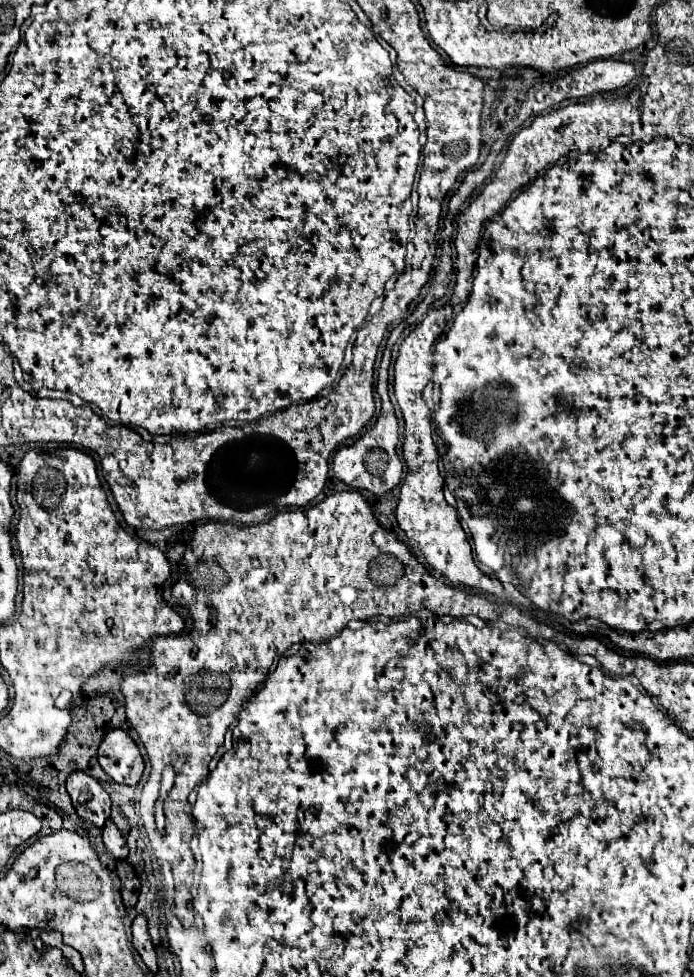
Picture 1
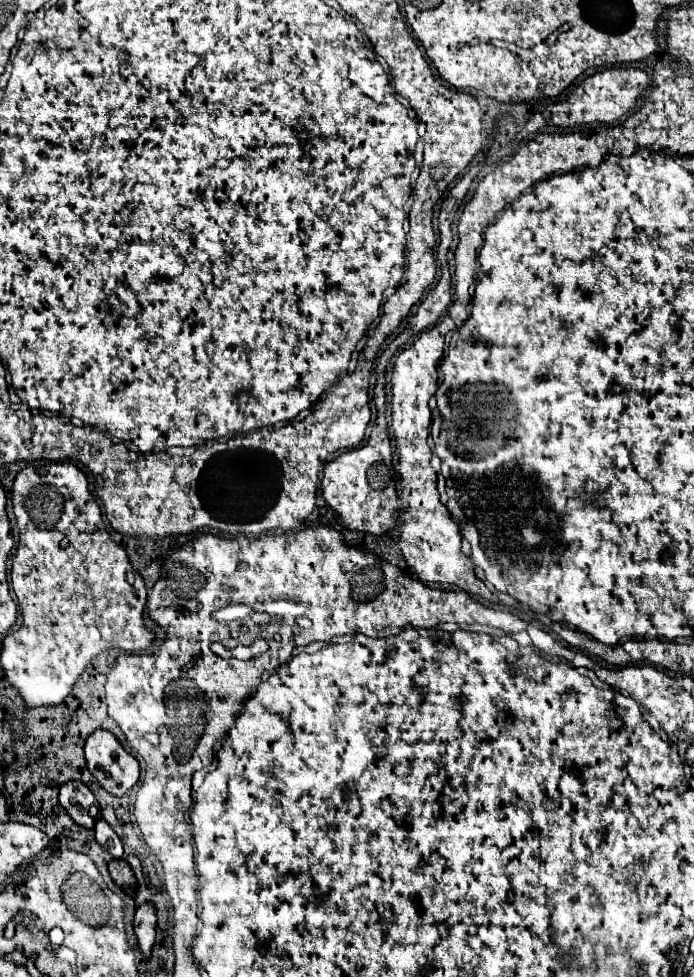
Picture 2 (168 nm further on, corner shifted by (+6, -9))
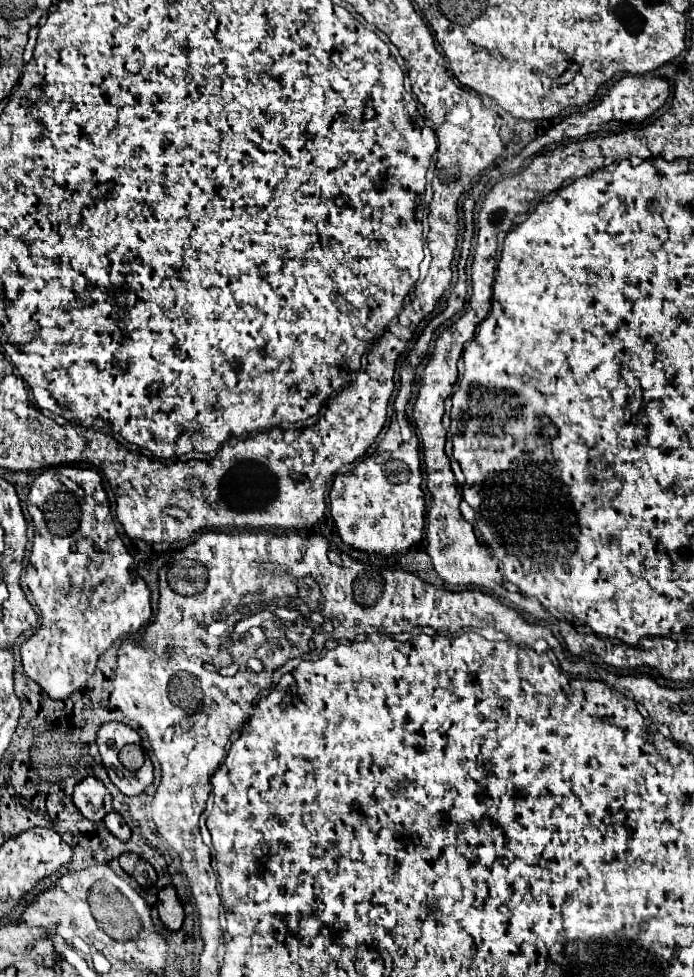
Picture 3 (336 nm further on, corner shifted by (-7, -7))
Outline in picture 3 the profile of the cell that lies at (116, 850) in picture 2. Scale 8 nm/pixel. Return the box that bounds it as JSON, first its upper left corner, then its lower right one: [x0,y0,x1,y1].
[104,812,130,842]

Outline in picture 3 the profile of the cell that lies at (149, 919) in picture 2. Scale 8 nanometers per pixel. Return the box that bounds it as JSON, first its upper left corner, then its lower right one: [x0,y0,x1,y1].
[158,886,184,930]

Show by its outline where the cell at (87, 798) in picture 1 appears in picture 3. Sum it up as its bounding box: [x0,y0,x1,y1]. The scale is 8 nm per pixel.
[72,776,112,822]

